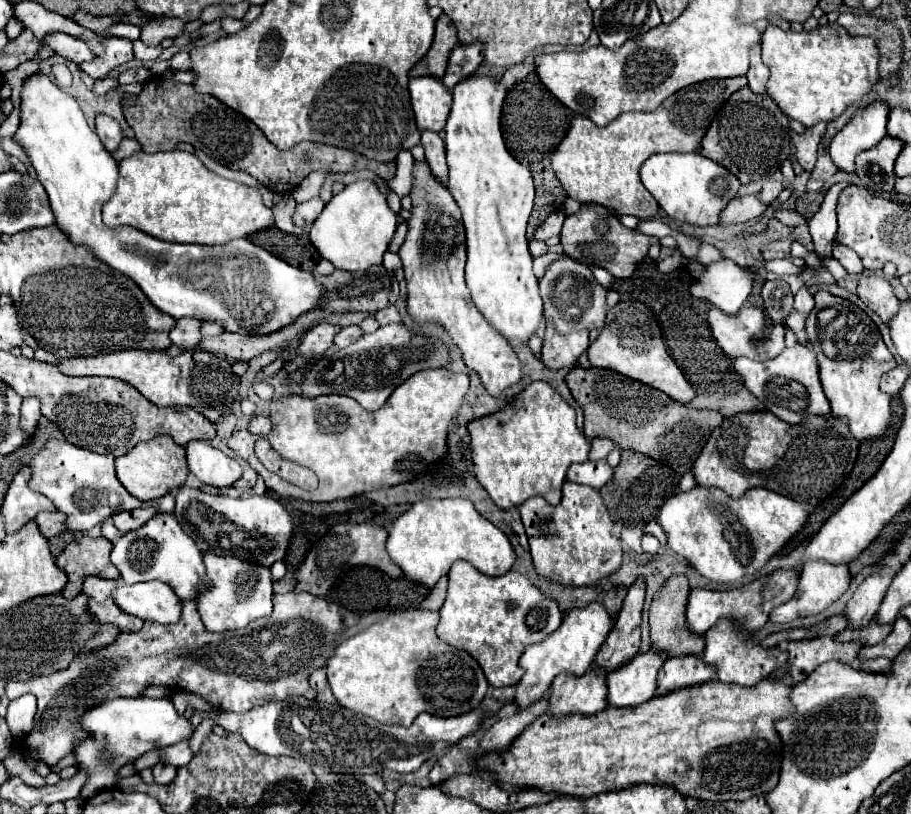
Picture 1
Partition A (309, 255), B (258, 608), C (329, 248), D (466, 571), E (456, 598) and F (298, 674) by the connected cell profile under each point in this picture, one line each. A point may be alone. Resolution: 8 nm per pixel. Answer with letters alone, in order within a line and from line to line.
A
B
C
D E
F

